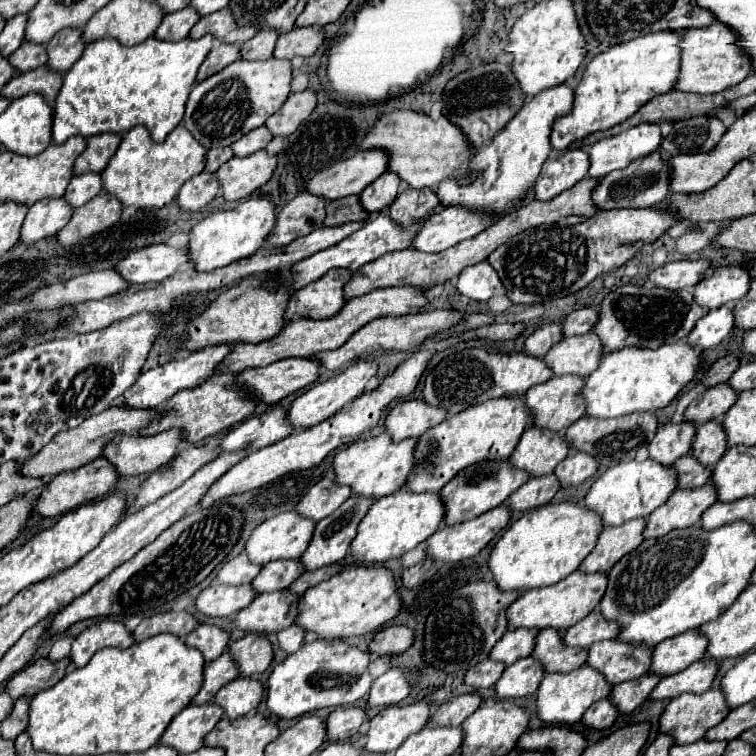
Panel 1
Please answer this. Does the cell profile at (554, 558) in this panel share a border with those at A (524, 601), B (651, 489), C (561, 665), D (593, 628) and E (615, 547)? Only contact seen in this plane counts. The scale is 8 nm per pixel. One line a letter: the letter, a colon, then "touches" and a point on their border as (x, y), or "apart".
A: touches (550, 583)
B: touches (596, 512)
C: apart
D: apart
E: touches (592, 549)

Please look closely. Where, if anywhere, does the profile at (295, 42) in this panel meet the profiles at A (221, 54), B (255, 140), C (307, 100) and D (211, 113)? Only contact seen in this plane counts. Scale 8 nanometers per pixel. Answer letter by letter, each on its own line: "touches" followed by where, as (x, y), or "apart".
A: apart
B: apart
C: apart
D: touches (281, 58)

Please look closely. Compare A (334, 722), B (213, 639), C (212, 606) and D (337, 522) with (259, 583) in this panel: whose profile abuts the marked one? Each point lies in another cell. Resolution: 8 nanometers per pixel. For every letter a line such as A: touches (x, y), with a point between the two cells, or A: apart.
A: apart
B: apart
C: touches (254, 588)
D: touches (302, 563)

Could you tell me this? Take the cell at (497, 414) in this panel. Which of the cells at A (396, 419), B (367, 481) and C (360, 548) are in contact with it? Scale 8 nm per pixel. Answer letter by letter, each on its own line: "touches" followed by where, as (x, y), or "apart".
A: touches (433, 427)
B: touches (415, 464)
C: touches (421, 492)

